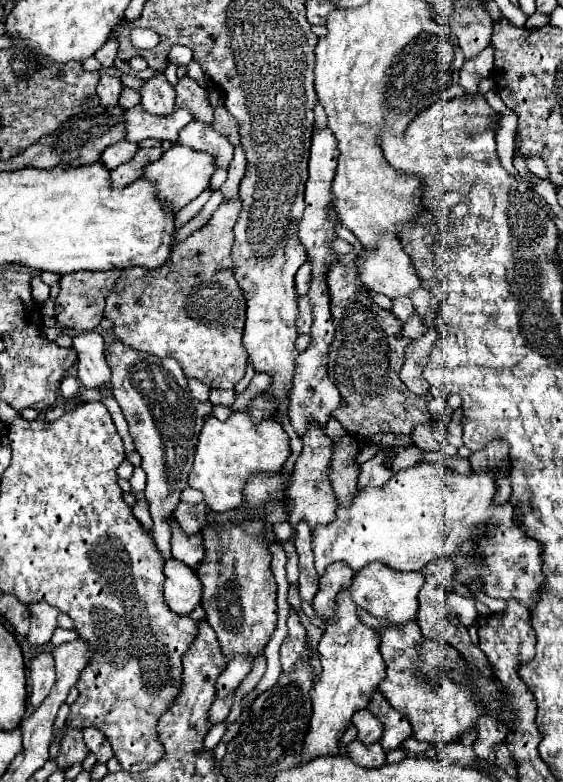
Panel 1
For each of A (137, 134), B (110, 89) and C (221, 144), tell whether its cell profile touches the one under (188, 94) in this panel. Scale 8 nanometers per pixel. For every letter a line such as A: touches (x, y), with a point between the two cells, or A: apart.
A: touches (187, 110)
B: apart
C: touches (203, 121)

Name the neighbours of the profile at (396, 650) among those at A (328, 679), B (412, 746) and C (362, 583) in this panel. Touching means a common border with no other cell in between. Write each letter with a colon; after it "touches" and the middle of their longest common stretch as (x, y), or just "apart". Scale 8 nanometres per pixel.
A: touches (382, 659)
B: touches (422, 740)
C: touches (404, 622)

